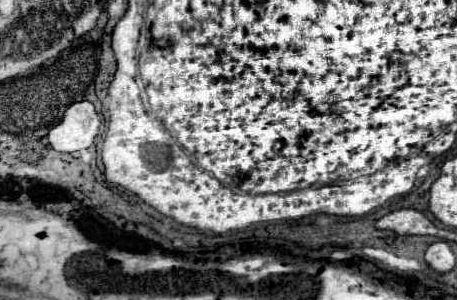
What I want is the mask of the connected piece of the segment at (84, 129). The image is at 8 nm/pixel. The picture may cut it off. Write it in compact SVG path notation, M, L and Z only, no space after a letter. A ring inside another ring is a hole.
M81 101L73 103L65 117L49 129L49 143L59 153L75 153L81 149L89 149L99 135L99 117L95 113L93 103Z

